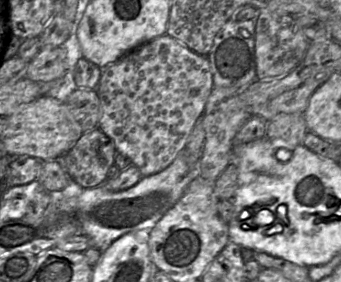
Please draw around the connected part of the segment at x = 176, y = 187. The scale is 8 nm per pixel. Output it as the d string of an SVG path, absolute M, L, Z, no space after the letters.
M183 149L167 168L150 176L142 176L137 184L123 191L110 191L102 185L93 188L83 188L76 182L70 180L69 184L63 190L49 193L54 208L66 212L75 212L81 222L82 234L86 235L92 241L95 248L104 250L114 240L124 234L139 230L150 231L163 215L182 197L188 185L199 176L200 160L199 163L188 163L184 157Z

